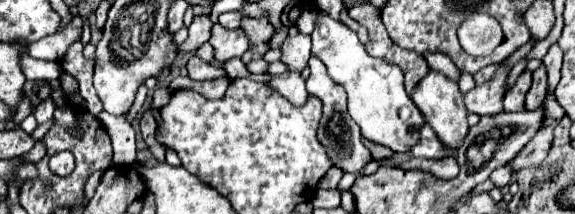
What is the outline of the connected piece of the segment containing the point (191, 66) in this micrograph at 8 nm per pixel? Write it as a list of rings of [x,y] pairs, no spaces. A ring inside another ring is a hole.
[[[191,56],[187,62],[187,70],[189,70],[189,78],[191,80],[213,80],[213,78],[223,78],[227,76],[227,72],[223,68],[217,68],[205,60],[201,60],[199,56]]]

